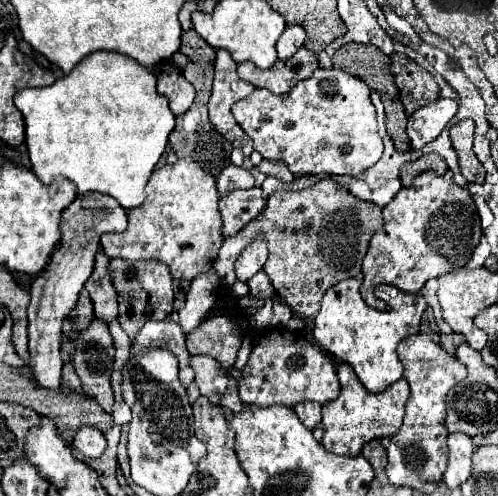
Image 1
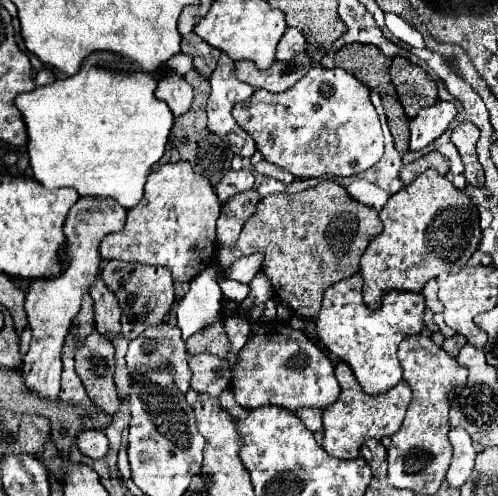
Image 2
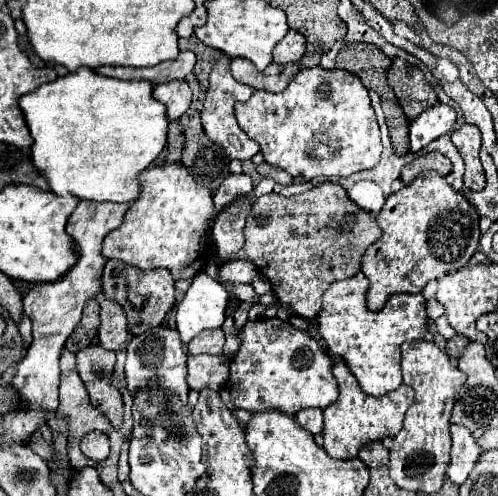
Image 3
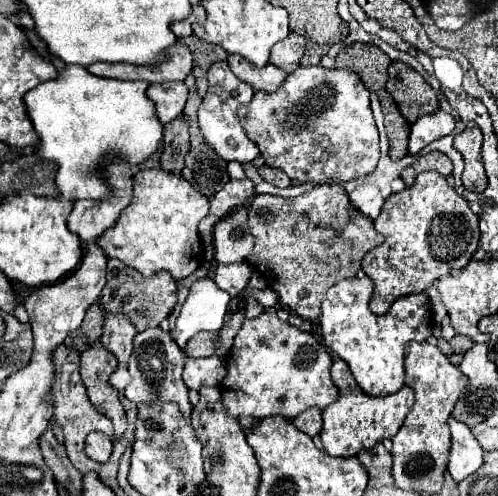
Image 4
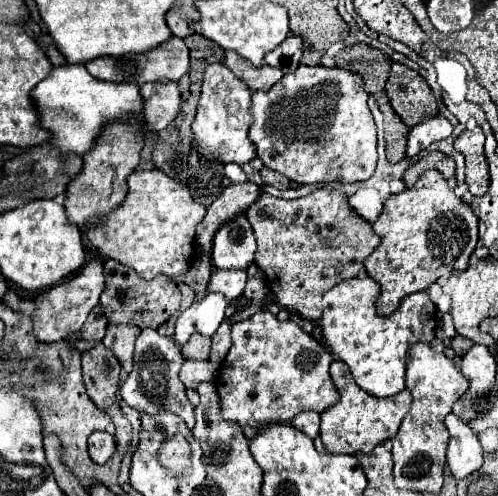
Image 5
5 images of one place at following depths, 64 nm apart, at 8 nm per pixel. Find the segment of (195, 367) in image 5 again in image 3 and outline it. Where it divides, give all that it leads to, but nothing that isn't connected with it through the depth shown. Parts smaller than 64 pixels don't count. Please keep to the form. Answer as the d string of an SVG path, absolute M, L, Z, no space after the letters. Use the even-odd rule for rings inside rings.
M226 354L188 356L186 382L192 390L198 390L198 392L202 388L212 388L218 392L228 382L228 366L230 366L230 358Z

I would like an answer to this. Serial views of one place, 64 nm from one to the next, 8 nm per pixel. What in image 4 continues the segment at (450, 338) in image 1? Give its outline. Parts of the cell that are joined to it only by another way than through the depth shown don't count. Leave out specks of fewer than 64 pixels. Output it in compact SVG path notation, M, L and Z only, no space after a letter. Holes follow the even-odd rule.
M456 334L452 340L450 340L450 346L452 346L452 350L454 350L454 354L464 354L470 346L472 346L474 342L470 340L470 338L466 338L466 336L460 336L460 334Z

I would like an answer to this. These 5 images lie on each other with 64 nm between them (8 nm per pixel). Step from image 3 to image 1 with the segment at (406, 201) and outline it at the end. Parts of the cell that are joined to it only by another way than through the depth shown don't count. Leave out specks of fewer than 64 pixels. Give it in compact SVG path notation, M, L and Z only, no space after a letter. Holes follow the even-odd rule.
M432 170L418 174L412 180L412 186L402 188L384 206L382 216L384 216L384 228L372 236L370 248L368 248L368 252L364 256L364 264L362 264L362 274L364 274L362 298L372 308L380 308L380 300L374 296L374 288L378 284L390 284L390 286L396 286L404 292L416 294L430 278L442 276L444 272L464 268L466 262L470 260L474 248L478 246L480 236L482 236L480 216L478 216L478 210L476 210L476 204L474 204L470 192L466 188L458 186L456 182L446 180L444 176L432 172Z

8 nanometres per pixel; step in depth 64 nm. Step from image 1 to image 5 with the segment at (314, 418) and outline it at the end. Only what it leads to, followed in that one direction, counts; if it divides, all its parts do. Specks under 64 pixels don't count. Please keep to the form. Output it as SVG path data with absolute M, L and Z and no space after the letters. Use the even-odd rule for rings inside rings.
M306 410L306 412L300 412L290 424L294 428L298 428L300 432L304 432L306 436L316 438L318 436L318 430L320 430L320 414L318 412L312 412L312 410Z

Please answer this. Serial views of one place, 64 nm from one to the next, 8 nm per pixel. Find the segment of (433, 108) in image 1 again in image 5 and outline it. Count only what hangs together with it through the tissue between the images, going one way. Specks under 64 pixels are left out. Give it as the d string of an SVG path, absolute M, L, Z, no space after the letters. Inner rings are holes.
M434 116L432 120L426 120L410 130L408 144L406 144L406 156L416 156L420 150L430 146L432 142L444 140L452 134L452 124L444 116Z

